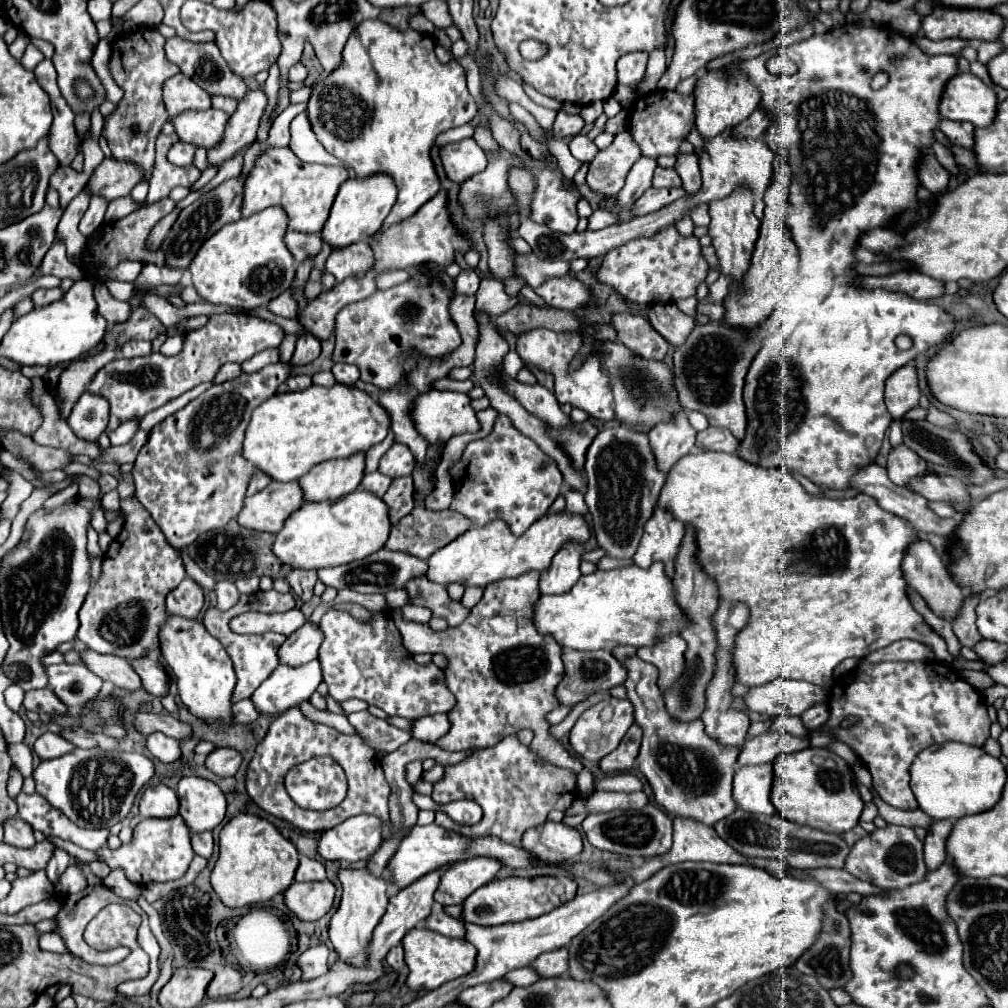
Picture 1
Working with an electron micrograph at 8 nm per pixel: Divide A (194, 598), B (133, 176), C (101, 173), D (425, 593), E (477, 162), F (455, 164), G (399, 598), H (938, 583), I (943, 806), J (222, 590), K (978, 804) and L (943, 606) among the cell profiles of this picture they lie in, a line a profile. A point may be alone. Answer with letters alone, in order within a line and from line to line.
A
B C
D
E F
G
H L
I K
J

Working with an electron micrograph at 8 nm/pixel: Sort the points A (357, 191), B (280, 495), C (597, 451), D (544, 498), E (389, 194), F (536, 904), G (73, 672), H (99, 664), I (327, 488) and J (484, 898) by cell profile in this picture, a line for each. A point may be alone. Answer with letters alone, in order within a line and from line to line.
A E
B
C
D
F J
G
H
I

